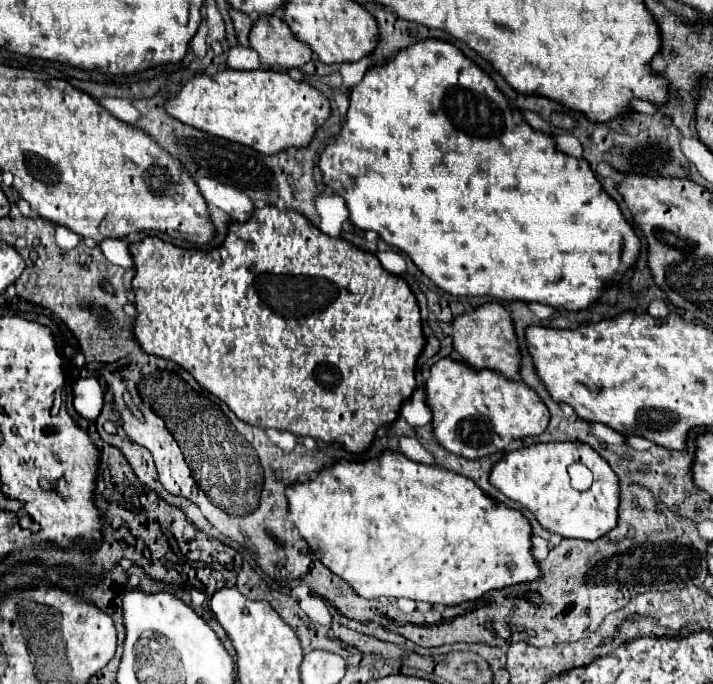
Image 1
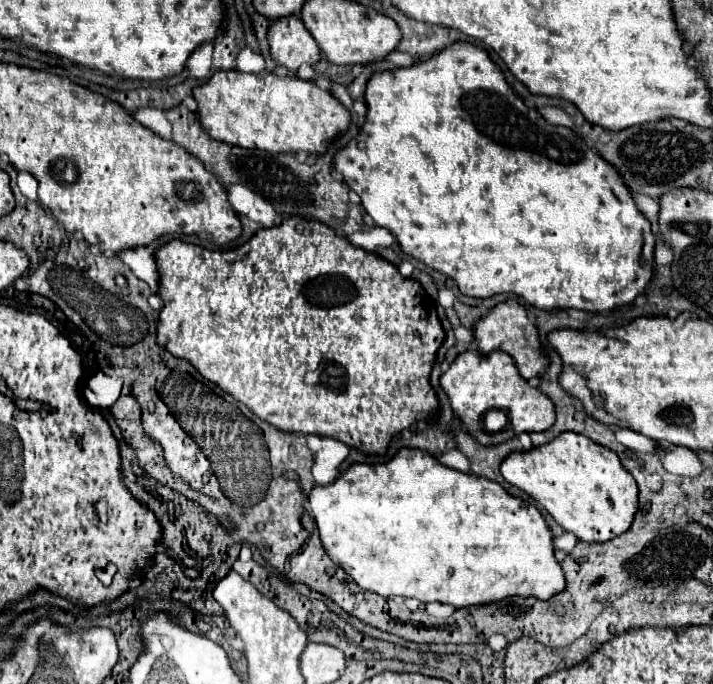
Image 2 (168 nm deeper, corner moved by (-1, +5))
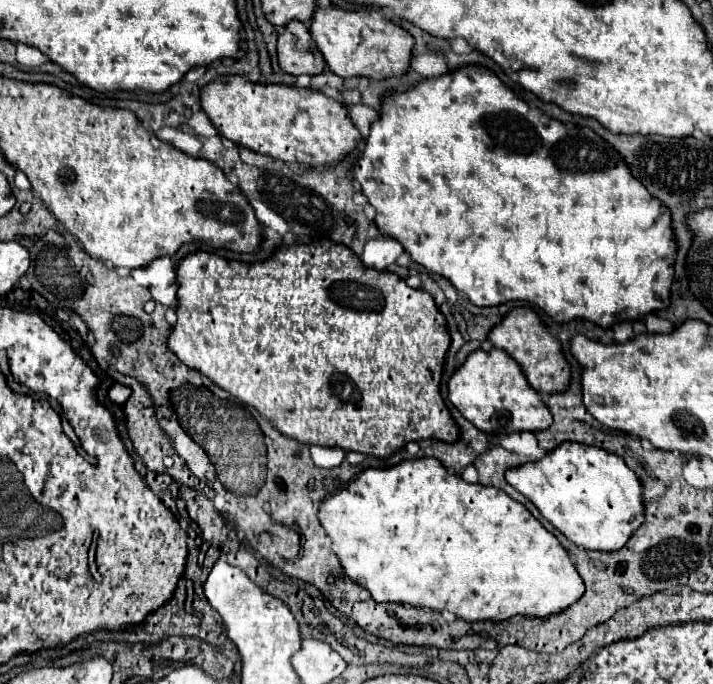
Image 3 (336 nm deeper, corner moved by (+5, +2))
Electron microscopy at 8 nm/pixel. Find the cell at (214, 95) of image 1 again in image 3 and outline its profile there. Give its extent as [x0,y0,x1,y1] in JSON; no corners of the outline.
[202,76,362,166]

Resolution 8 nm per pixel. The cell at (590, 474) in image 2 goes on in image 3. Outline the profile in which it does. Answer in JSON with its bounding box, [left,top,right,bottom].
[506,442,644,550]

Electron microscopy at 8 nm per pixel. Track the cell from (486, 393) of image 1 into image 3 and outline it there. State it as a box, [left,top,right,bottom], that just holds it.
[448,348,552,434]

